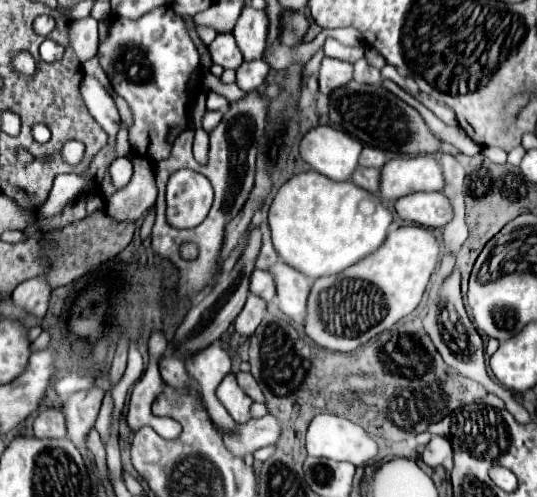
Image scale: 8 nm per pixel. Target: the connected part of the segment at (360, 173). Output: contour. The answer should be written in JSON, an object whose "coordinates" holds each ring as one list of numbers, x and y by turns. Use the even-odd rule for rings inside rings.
{"coordinates":[[359,167,355,171,355,177,351,177,351,181,359,187,363,187,369,193,377,193,379,191,379,183,381,183,381,171,379,169,367,169,367,167]]}

